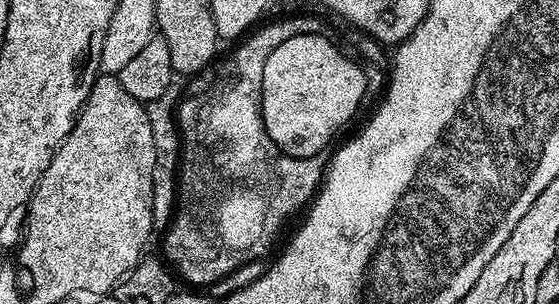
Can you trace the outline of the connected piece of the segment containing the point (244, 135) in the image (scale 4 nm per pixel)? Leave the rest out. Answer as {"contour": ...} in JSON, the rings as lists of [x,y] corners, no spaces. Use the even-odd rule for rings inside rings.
{"contour":[[[288,16],[283,22],[274,22],[257,30],[238,44],[243,46],[236,47],[234,55],[219,68],[218,79],[203,94],[194,94],[187,102],[185,99],[176,111],[180,131],[180,169],[176,174],[178,202],[170,225],[164,231],[164,258],[194,288],[206,288],[209,282],[228,277],[241,262],[253,256],[254,249],[269,234],[276,233],[298,209],[301,211],[307,205],[302,199],[302,162],[282,158],[282,154],[270,146],[270,138],[262,134],[262,122],[258,122],[258,82],[262,82],[262,62],[266,62],[266,54],[270,54],[282,38],[290,38],[290,34],[298,30],[298,16]]]}

